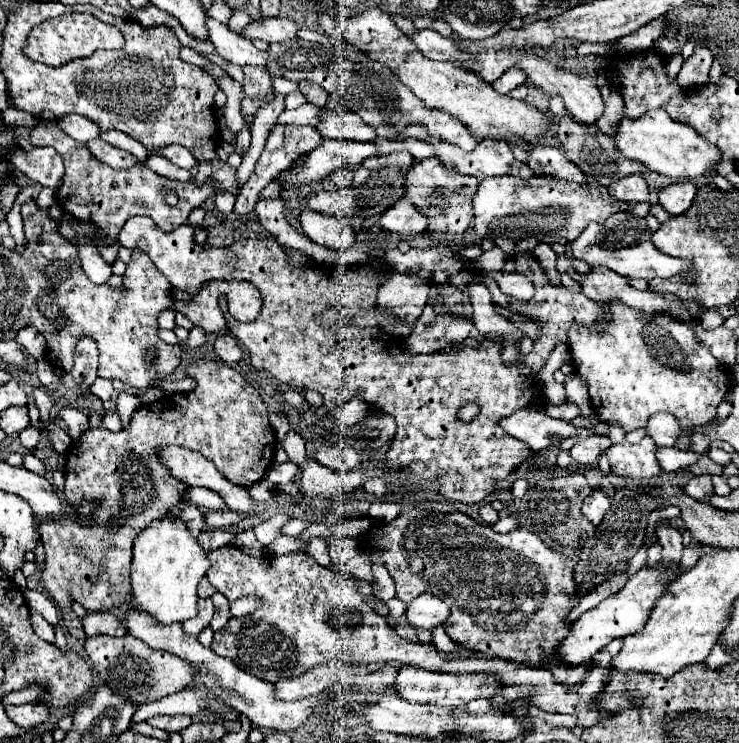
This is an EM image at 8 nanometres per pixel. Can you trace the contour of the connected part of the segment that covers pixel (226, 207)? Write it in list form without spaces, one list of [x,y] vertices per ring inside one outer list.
[[[230,193],[216,195],[216,197],[214,197],[214,201],[216,201],[216,209],[218,209],[220,213],[228,213],[228,211],[232,211],[232,207],[234,207],[234,199],[236,199],[236,197],[232,197]]]

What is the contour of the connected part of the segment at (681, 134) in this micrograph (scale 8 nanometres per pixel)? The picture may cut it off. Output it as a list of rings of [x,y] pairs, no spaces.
[[[652,109],[640,119],[624,117],[618,123],[614,141],[616,149],[626,159],[634,159],[638,163],[644,163],[654,173],[662,173],[676,179],[700,177],[706,173],[706,169],[716,169],[716,165],[720,163],[718,147],[700,137],[692,127],[672,121],[664,109]]]

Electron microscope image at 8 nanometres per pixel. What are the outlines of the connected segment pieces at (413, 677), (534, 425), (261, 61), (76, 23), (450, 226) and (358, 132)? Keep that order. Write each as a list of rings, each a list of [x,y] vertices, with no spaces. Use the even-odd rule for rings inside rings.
[[[402,667],[398,671],[396,681],[390,685],[396,689],[398,697],[410,701],[410,703],[428,703],[428,705],[440,705],[440,707],[456,707],[460,703],[468,703],[470,699],[478,697],[492,697],[500,691],[500,685],[486,675],[452,675],[452,673],[434,673],[424,671],[418,667]]]
[[[526,407],[522,411],[516,411],[510,417],[502,419],[500,425],[504,427],[506,433],[524,441],[534,451],[548,449],[548,447],[556,445],[560,439],[578,435],[578,431],[572,423],[552,419],[552,417],[544,415],[538,407]]]
[[[208,17],[208,31],[210,31],[210,41],[214,43],[218,55],[228,59],[230,63],[236,65],[266,65],[268,53],[260,51],[252,45],[252,41],[238,37],[236,33],[228,31],[226,25],[220,21],[214,21]]]
[[[64,13],[60,17],[54,17],[38,27],[34,27],[32,33],[28,35],[28,45],[26,45],[24,53],[32,61],[58,67],[76,57],[88,57],[98,49],[120,49],[120,47],[124,47],[124,37],[120,35],[120,31],[116,27],[110,27],[86,13]]]
[[[424,159],[420,165],[412,167],[406,175],[406,197],[428,217],[430,231],[442,233],[464,233],[472,225],[472,197],[476,195],[478,181],[474,177],[464,177],[454,169],[444,167],[438,159]]]
[[[322,109],[322,123],[318,125],[318,131],[326,139],[350,139],[350,141],[364,141],[372,143],[376,139],[376,131],[368,127],[358,113],[346,111],[336,113],[330,109]]]

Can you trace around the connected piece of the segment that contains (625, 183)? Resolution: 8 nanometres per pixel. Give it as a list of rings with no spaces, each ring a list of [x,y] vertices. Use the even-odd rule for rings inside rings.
[[[626,175],[624,179],[618,179],[610,183],[608,193],[612,193],[618,201],[648,201],[648,185],[644,175]]]

